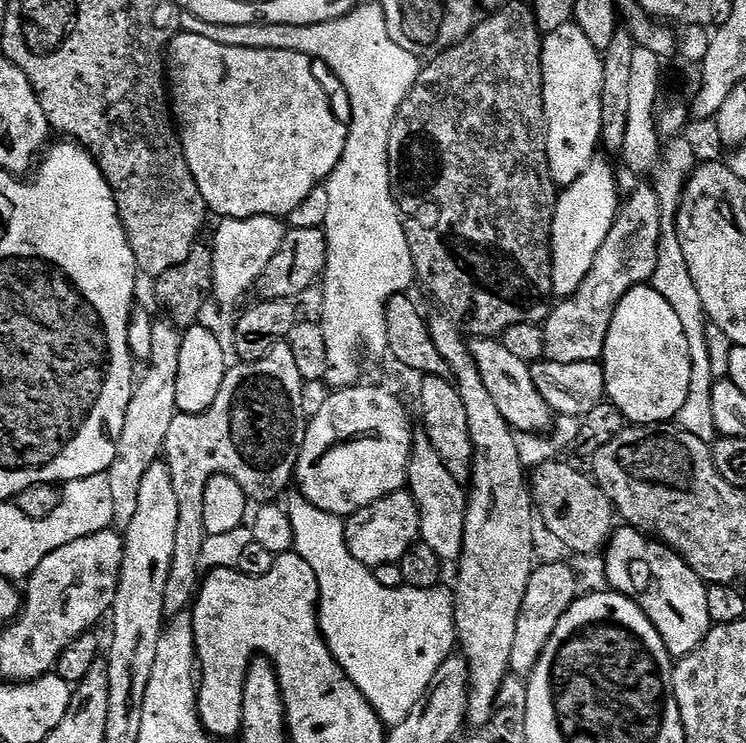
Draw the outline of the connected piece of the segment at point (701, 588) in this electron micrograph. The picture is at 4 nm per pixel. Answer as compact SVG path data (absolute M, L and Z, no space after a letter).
M620 526L613 531L603 556L607 587L628 596L640 607L654 630L662 634L662 642L666 642L666 650L673 658L688 656L703 642L714 627L706 606L708 585L694 574L687 560L668 545L631 526Z

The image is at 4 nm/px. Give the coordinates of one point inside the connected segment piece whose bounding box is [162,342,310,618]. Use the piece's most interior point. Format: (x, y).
(253, 432)

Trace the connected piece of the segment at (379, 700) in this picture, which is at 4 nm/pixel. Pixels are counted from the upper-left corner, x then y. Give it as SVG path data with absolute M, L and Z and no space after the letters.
M295 498L286 504L290 526L293 527L292 547L306 562L310 562L310 570L318 578L318 594L320 595L320 632L324 635L330 654L340 664L345 677L362 690L373 711L380 716L385 725L397 724L414 706L418 698L426 694L430 686L430 678L434 678L438 666L453 655L458 644L456 635L456 606L454 596L444 586L434 588L386 589L375 578L373 569L366 567L354 554L350 554L350 546L346 546L345 521L334 514L326 514L326 510L318 510L310 501Z

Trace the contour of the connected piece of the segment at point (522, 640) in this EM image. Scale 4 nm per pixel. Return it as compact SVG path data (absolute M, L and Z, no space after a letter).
M552 562L535 567L527 583L526 598L522 598L522 610L518 614L518 626L514 630L514 646L510 649L508 668L511 675L527 678L534 670L546 642L550 642L550 634L554 634L554 626L558 626L558 618L566 614L566 610L578 598L578 584L573 570L560 563Z

